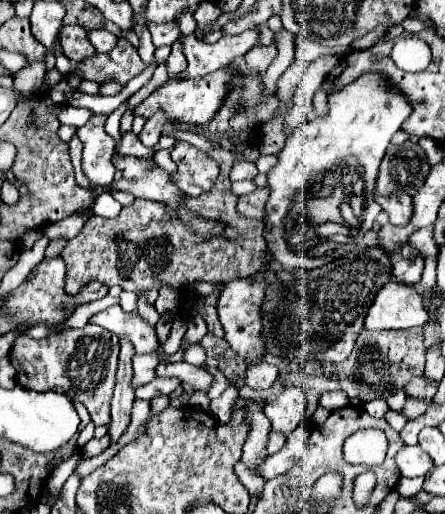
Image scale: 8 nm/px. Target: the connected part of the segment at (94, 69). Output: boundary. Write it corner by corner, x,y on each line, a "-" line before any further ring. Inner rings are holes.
117,43
117,47
111,53
97,53
83,63
77,65
77,73
83,79
93,79
97,83
105,81
119,81
121,85
127,85
129,79
133,79
137,73
145,69
137,49
131,43

